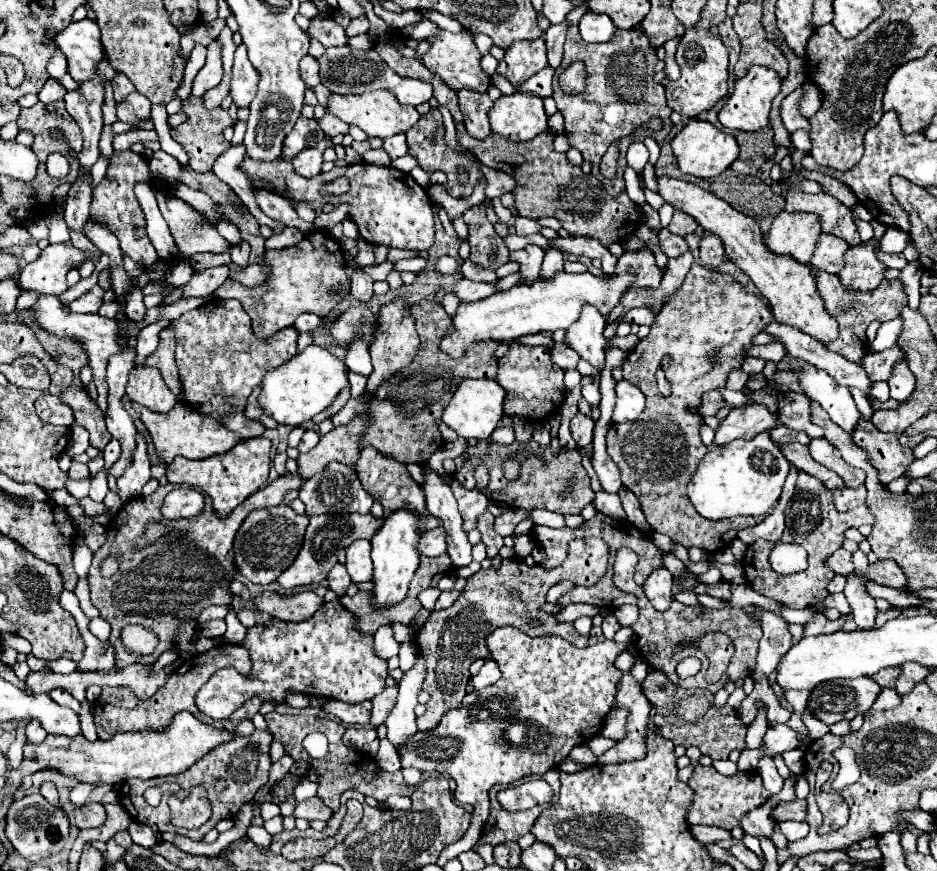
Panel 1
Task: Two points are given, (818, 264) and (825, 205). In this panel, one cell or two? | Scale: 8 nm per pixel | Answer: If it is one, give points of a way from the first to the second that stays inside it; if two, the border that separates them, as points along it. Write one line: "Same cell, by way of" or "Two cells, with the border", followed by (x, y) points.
Two cells, with the border (822, 233), (831, 233), (835, 234), (835, 236), (840, 236), (841, 238), (847, 239), (848, 243), (852, 247)

